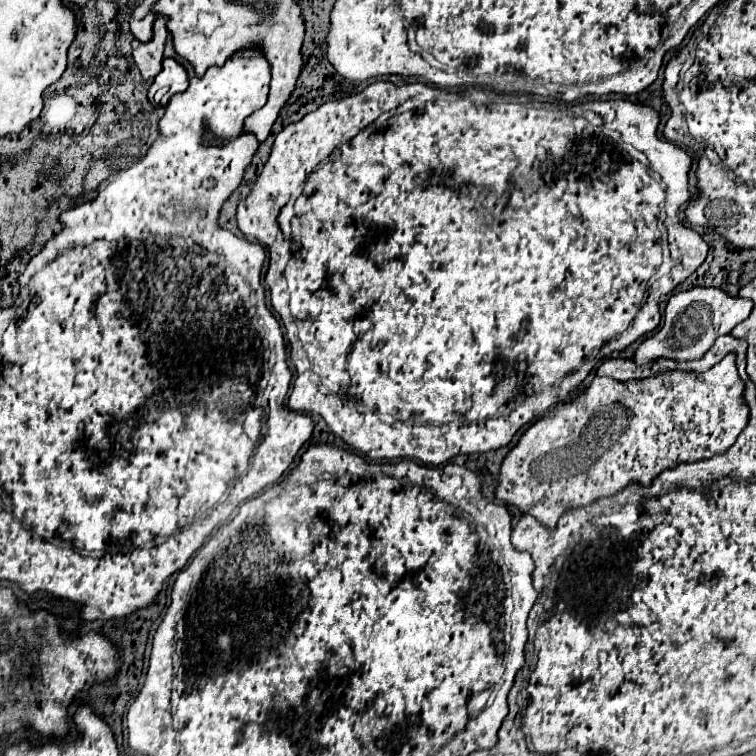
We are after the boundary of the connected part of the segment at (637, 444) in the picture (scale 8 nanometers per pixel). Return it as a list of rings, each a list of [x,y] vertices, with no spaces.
[[[726,354],[706,372],[668,370],[644,380],[614,380],[596,376],[588,390],[576,400],[568,400],[536,420],[508,452],[500,466],[496,500],[514,504],[522,514],[534,516],[550,532],[556,530],[560,516],[570,508],[594,504],[604,496],[634,484],[650,486],[652,480],[682,462],[698,462],[724,454],[748,424],[750,408],[744,402],[744,382],[736,370],[736,354]]]

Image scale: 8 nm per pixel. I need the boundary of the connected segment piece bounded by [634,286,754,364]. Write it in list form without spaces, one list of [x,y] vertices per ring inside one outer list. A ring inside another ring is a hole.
[[[694,286],[684,292],[676,292],[670,296],[664,312],[664,326],[648,336],[636,350],[634,360],[636,364],[646,364],[654,358],[674,358],[674,360],[696,360],[704,356],[718,336],[732,332],[736,324],[748,318],[752,312],[752,300],[730,296],[720,288],[706,288]]]

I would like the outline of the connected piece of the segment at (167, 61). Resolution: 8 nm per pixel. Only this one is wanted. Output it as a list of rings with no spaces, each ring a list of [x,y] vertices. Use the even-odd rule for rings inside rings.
[[[164,58],[164,60],[162,60],[162,72],[154,78],[154,84],[150,86],[150,92],[148,92],[148,98],[150,98],[152,104],[154,104],[154,94],[156,94],[160,88],[164,88],[164,86],[170,86],[170,90],[168,90],[168,94],[164,96],[162,106],[170,100],[170,96],[174,96],[174,94],[178,94],[178,92],[184,92],[184,90],[188,88],[188,72],[186,72],[186,68],[184,68],[178,60],[174,60],[174,58]]]

